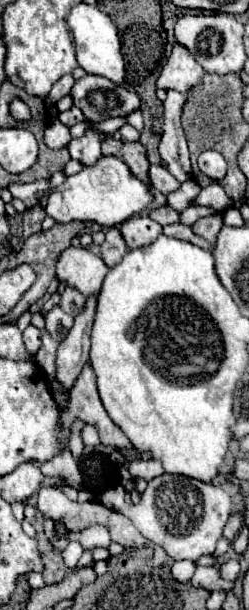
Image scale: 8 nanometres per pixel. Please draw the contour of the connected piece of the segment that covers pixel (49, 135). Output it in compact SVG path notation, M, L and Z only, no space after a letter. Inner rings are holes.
M53 119L51 125L47 125L45 131L43 131L43 143L45 143L49 149L67 147L69 141L71 141L69 129L67 129L59 119Z

